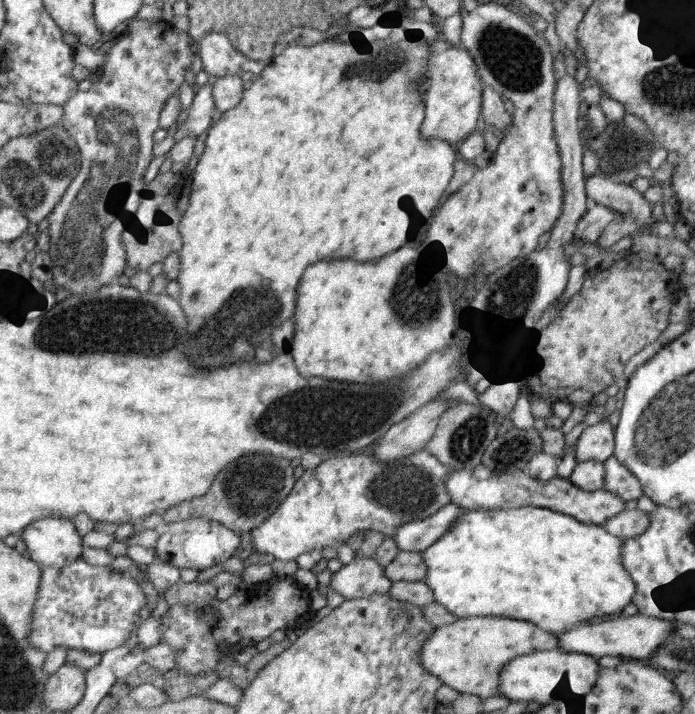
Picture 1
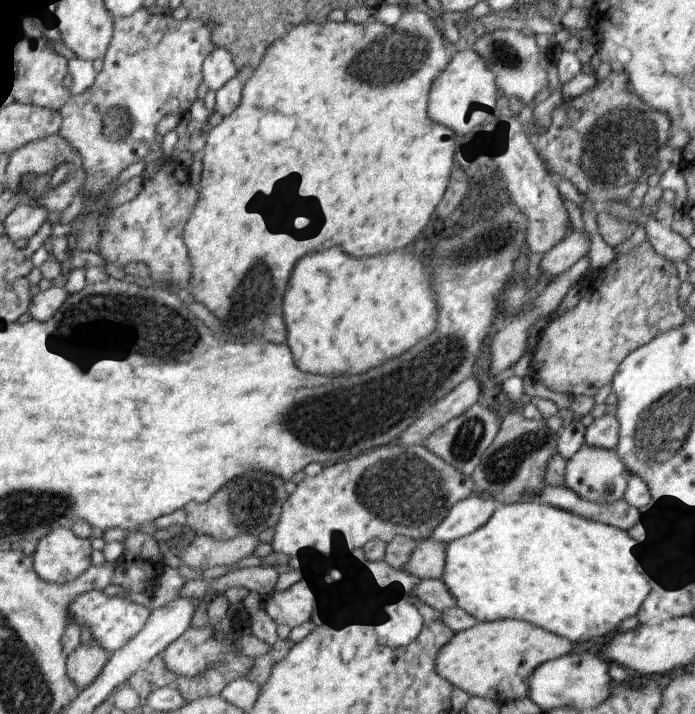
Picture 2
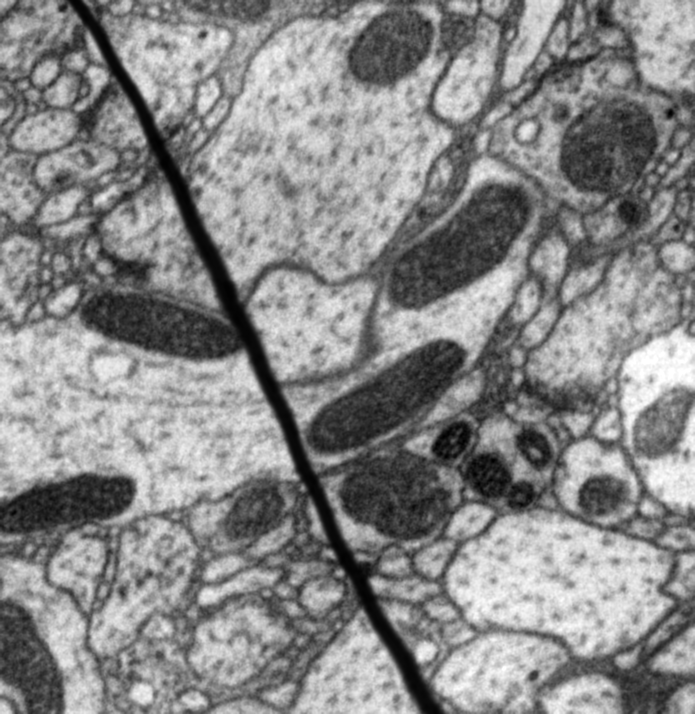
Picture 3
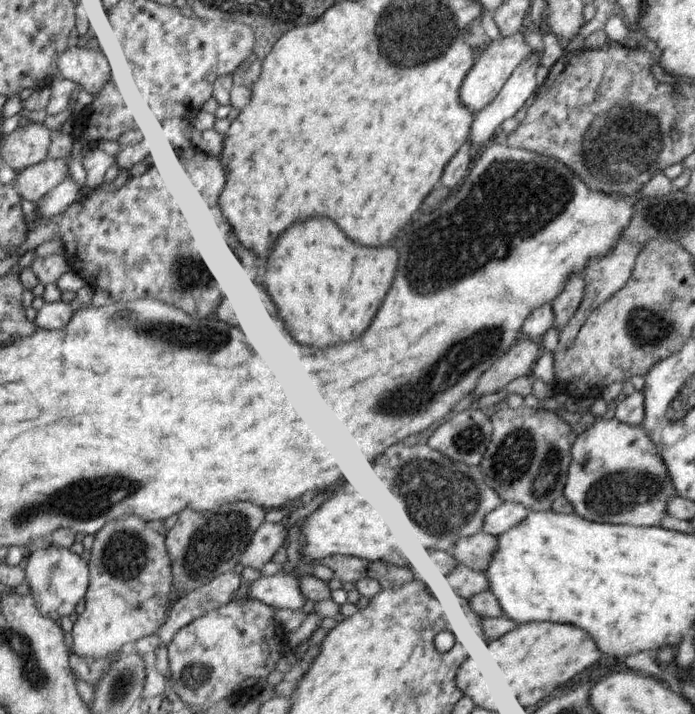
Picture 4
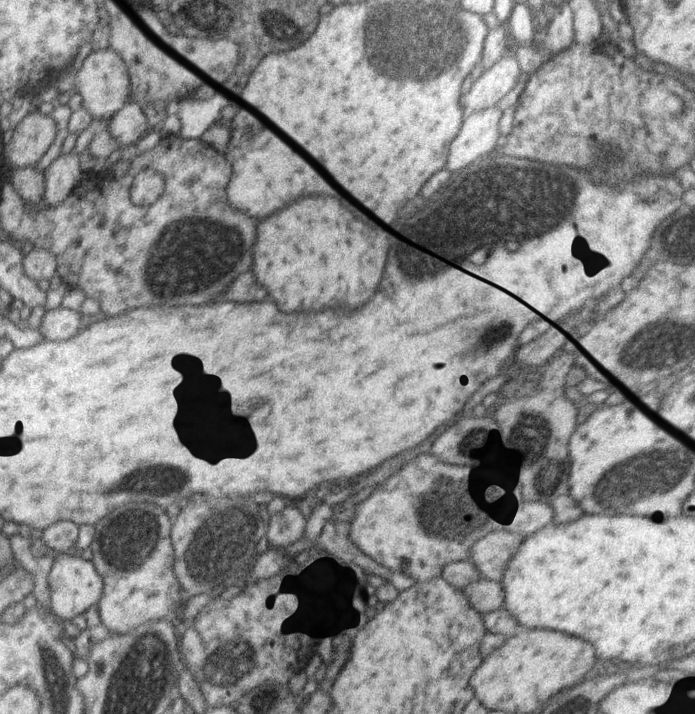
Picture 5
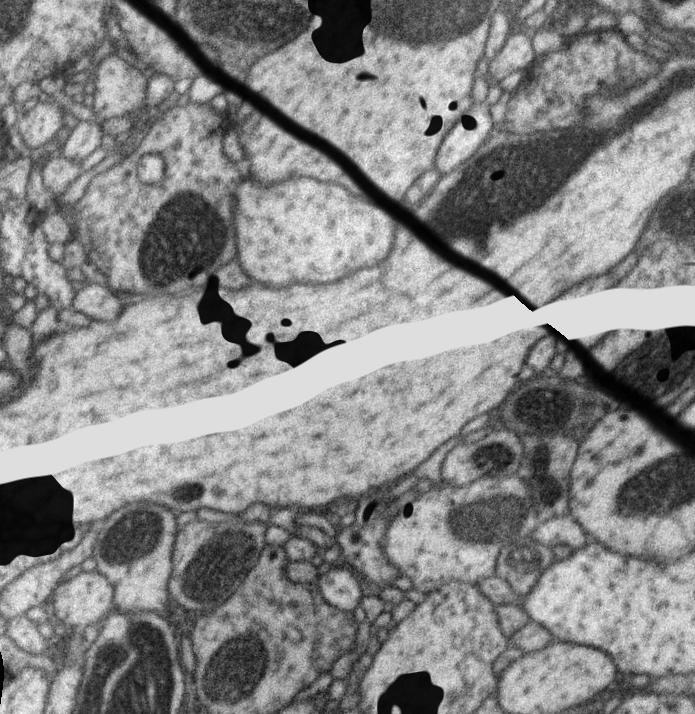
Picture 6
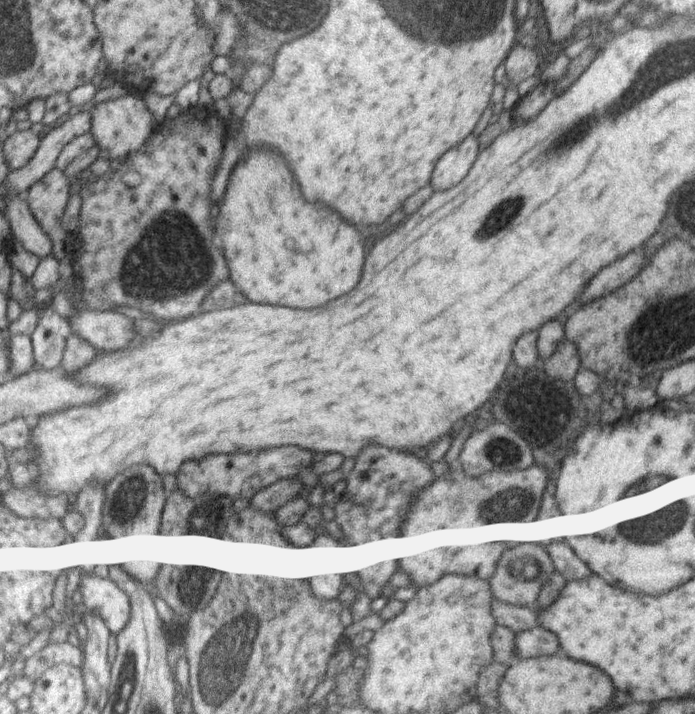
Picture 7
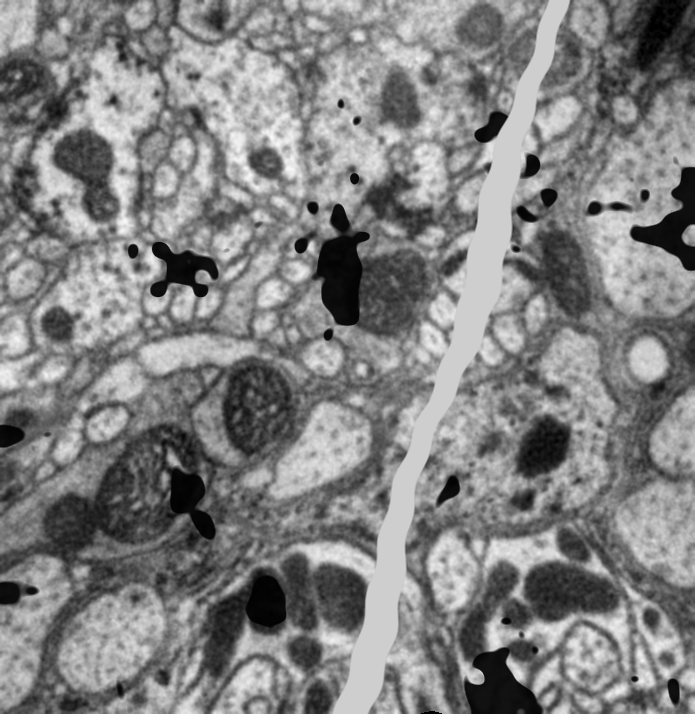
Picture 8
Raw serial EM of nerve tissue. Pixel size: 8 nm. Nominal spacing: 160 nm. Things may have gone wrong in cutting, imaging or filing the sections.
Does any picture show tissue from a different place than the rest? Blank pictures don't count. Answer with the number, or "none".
8

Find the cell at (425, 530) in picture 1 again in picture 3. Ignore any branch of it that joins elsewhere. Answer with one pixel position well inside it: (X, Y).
(471, 519)

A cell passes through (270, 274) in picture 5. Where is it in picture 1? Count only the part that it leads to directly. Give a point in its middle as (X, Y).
(359, 323)

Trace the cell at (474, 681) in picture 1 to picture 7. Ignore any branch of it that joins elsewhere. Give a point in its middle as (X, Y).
(557, 689)

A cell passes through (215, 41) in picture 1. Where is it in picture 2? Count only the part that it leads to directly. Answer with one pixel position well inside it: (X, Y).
(219, 68)

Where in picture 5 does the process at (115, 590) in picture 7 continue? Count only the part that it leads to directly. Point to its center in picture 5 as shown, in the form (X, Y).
(75, 585)

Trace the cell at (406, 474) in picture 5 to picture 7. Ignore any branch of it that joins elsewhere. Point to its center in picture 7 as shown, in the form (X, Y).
(458, 516)

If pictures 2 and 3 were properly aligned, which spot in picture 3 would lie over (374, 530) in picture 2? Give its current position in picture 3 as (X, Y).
(358, 537)

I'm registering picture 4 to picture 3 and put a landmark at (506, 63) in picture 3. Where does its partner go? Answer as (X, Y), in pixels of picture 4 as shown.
(520, 63)

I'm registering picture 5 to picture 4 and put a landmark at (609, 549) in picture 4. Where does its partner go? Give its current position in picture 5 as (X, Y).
(607, 540)

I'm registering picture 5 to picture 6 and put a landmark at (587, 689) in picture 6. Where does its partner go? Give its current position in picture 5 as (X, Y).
(579, 677)

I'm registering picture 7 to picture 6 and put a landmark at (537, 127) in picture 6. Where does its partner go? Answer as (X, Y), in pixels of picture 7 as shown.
(536, 125)

